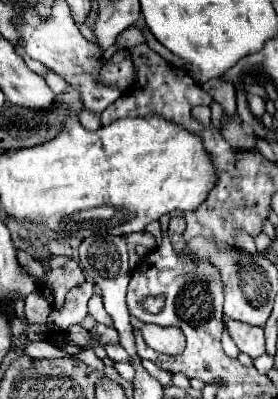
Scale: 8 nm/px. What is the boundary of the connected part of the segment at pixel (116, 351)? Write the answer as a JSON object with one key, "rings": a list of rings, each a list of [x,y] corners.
{"rings":[[[109,345],[106,348],[107,356],[115,362],[131,362],[129,355],[120,345]]]}

